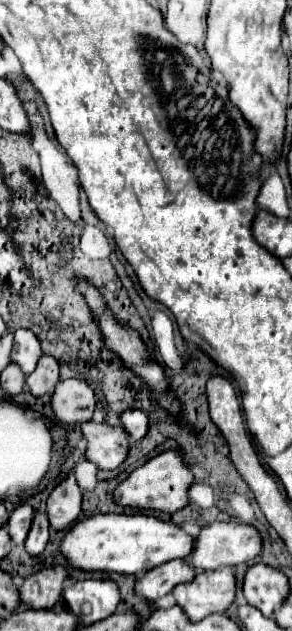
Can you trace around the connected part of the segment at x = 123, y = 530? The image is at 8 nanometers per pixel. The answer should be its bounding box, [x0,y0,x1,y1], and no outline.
[61,514,195,574]

